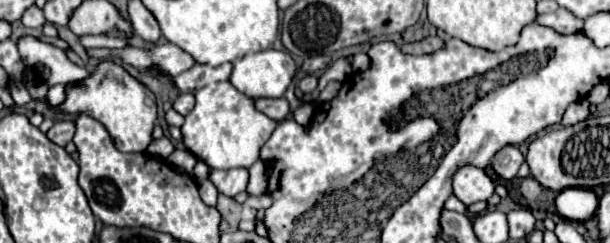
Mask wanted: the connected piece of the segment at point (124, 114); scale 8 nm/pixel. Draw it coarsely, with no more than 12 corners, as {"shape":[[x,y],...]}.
{"shape":[[100,61],[66,85],[54,113],[84,113],[118,151],[142,153],[154,93],[122,65]]}

